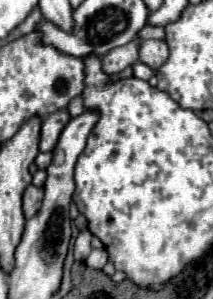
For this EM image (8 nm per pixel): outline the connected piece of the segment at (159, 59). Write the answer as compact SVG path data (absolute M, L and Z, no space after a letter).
M142 40L140 62L148 64L152 70L160 68L168 60L168 46L164 40Z

